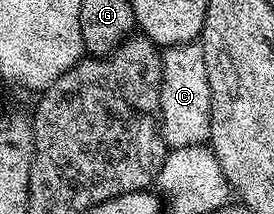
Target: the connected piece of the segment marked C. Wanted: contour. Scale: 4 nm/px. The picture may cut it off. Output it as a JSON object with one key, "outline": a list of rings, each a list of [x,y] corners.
{"outline":[[[199,41],[163,47],[162,92],[160,118],[164,145],[169,149],[203,145],[209,136],[212,119],[209,77],[206,76],[205,53]]]}

